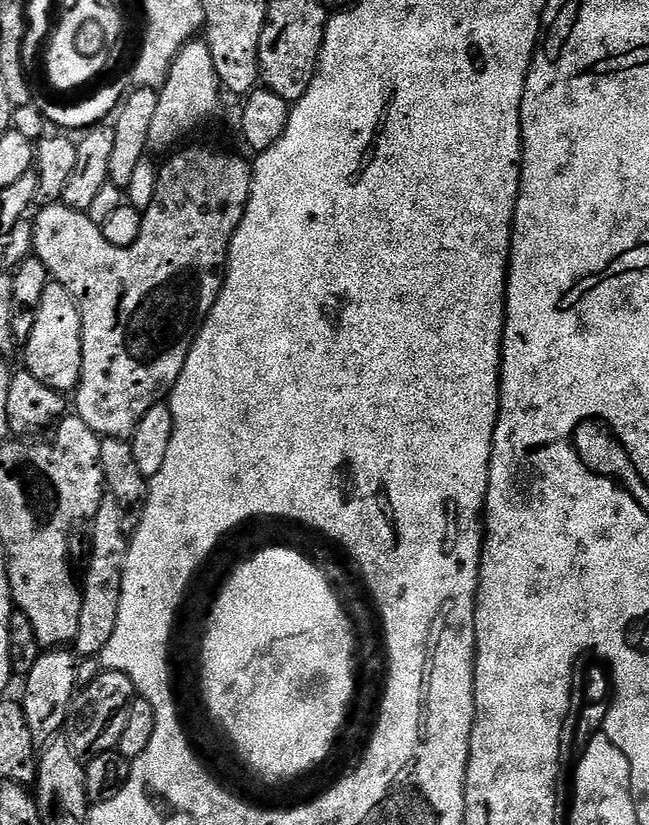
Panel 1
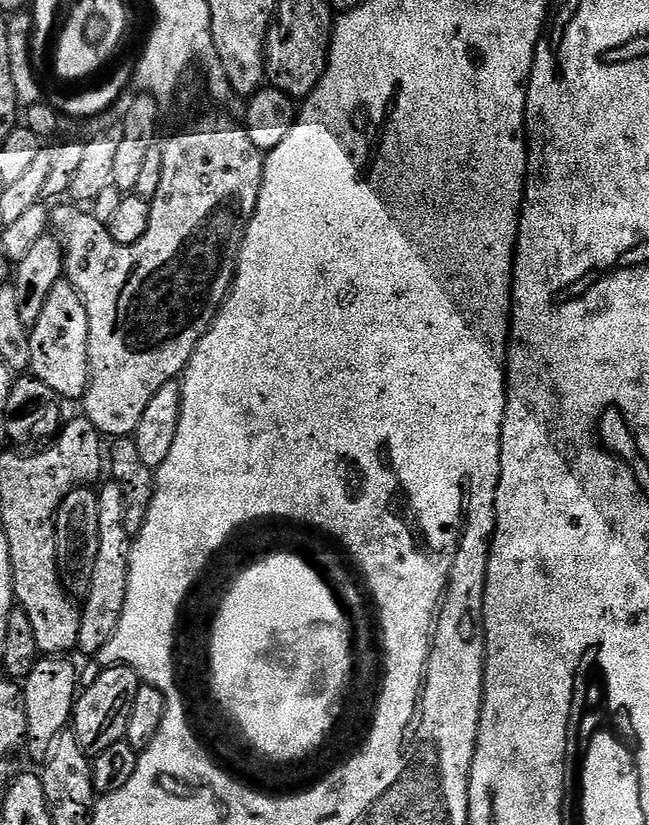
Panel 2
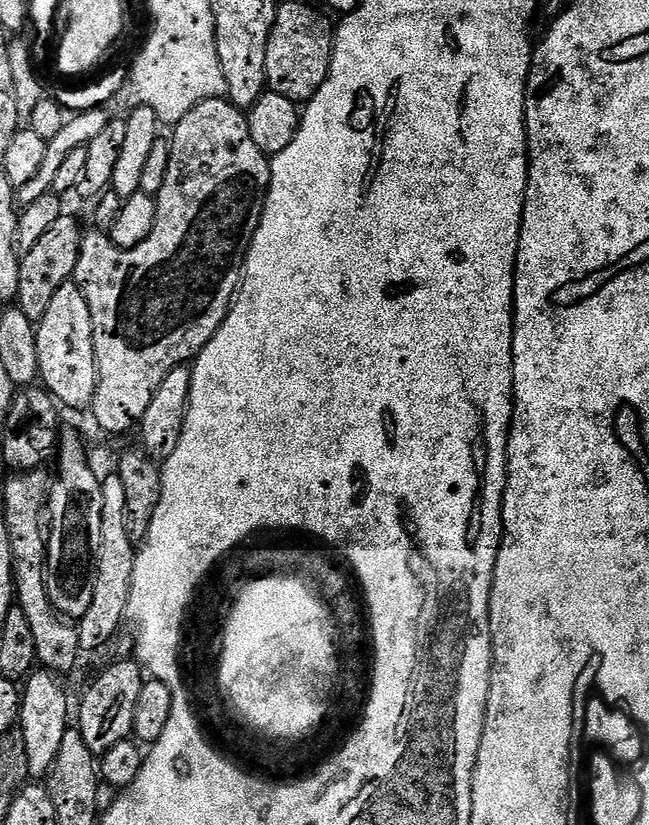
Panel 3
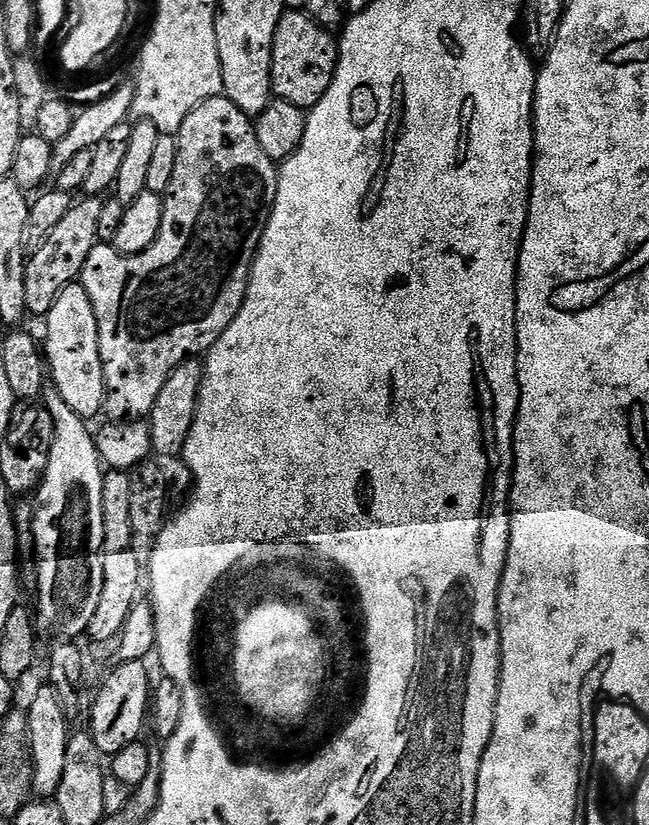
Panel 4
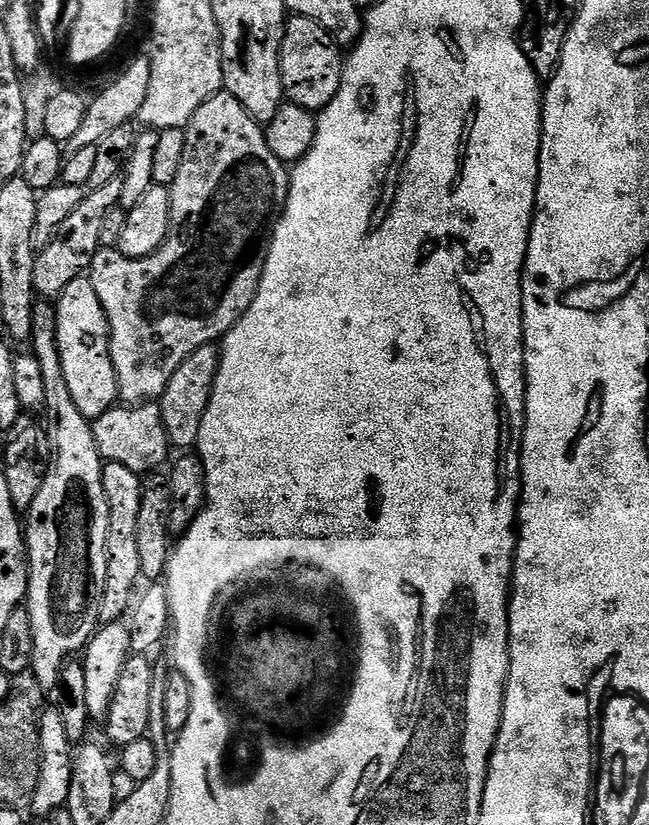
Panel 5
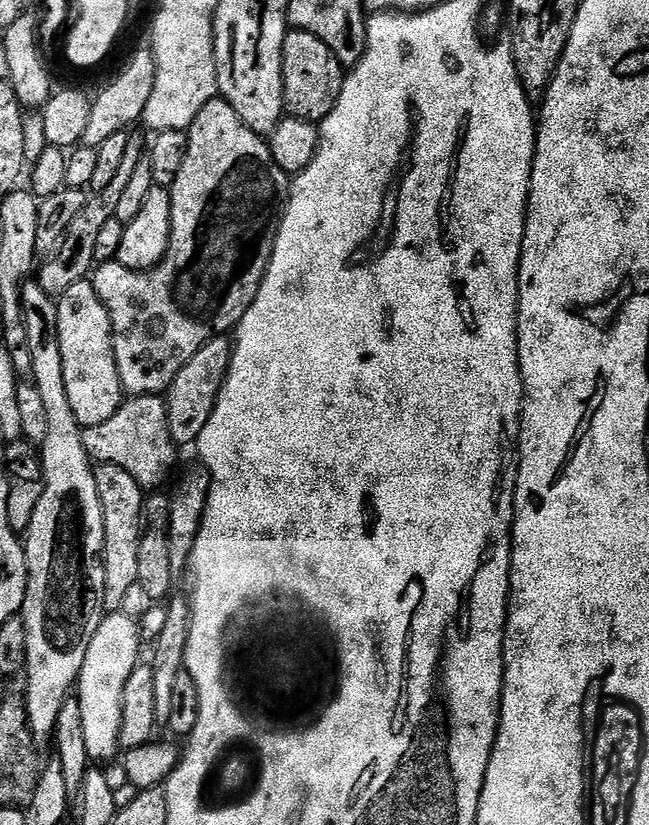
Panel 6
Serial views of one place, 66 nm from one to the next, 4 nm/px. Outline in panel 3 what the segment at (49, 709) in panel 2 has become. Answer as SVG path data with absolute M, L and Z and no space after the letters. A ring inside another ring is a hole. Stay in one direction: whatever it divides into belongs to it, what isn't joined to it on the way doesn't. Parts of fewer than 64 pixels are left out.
M36 670L27 679L25 688L20 699L20 719L18 721L18 731L26 744L26 755L29 759L29 777L36 782L47 781L49 774L58 758L58 750L62 750L62 738L66 738L70 721L68 721L68 696L64 693L64 688L60 685L61 677L47 670Z

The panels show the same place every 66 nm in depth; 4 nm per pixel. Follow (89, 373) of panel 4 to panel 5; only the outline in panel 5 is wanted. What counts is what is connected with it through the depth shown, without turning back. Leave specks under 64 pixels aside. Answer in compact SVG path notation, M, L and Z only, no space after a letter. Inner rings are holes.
M79 278L71 281L58 295L54 304L56 310L56 334L58 336L58 354L62 360L62 374L66 378L66 386L70 386L70 398L74 398L74 406L82 410L82 414L91 422L106 414L117 403L118 389L112 359L108 353L108 319L104 313L102 302L94 294L91 279Z

